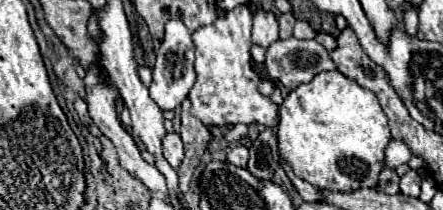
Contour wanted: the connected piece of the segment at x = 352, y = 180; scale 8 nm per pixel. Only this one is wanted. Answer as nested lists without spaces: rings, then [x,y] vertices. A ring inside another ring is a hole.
[[[327,71],[285,97],[279,107],[277,139],[281,157],[299,179],[321,191],[351,193],[363,187],[377,187],[391,133],[379,99],[371,91],[339,71]]]

